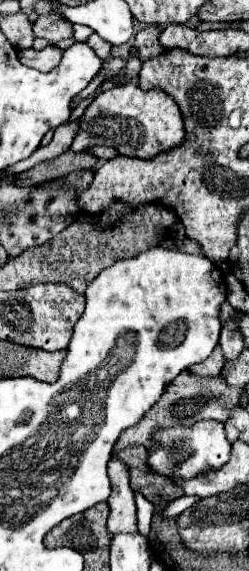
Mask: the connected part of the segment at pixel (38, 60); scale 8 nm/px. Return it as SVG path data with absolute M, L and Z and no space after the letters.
M47 45L45 49L41 51L35 51L35 49L25 49L25 51L19 51L19 61L27 67L33 67L37 71L51 71L59 65L63 57L63 49L55 47L55 45Z

